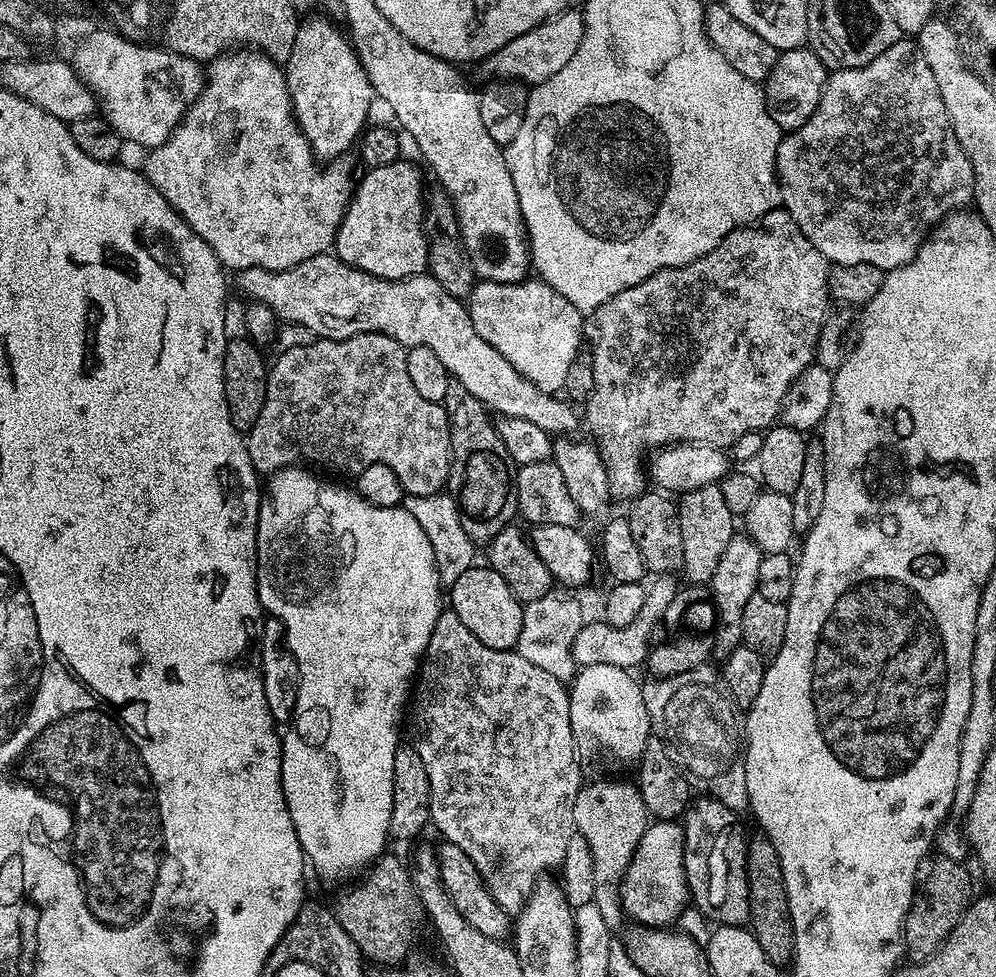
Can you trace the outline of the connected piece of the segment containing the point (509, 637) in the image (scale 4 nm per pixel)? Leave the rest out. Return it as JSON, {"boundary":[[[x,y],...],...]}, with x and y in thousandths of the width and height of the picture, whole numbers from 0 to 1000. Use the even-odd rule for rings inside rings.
{"boundary":[[[475,579],[467,583],[459,594],[452,598],[454,618],[452,625],[462,634],[464,641],[484,657],[484,661],[492,661],[496,665],[509,667],[517,664],[522,646],[526,640],[526,619],[516,612],[514,599],[504,592],[493,579]]]}

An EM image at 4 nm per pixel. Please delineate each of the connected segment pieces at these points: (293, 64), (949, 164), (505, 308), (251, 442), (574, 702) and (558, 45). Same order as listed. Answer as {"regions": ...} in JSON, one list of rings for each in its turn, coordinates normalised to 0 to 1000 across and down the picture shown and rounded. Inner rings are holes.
{"regions":[[[[302,19],[289,60],[284,62],[283,73],[300,138],[325,166],[344,161],[341,159],[352,147],[354,150],[355,144],[366,134],[370,126],[369,114],[376,103],[373,86],[354,46],[329,21]]],[[[905,39],[901,45],[894,47],[894,51],[886,51],[886,55],[882,55],[878,63],[869,63],[869,68],[845,70],[832,77],[817,117],[813,117],[813,121],[804,131],[788,138],[779,151],[779,183],[785,198],[786,212],[795,220],[807,243],[830,264],[832,271],[848,274],[870,272],[895,276],[913,270],[918,260],[928,251],[928,247],[933,245],[936,234],[948,222],[971,214],[980,199],[978,174],[954,129],[954,117],[950,117],[946,96],[942,96],[942,84],[938,84],[938,74],[934,72],[934,68],[930,68],[930,59],[926,59],[924,48],[912,39]]],[[[533,286],[523,291],[502,291],[506,289],[498,287],[479,290],[468,314],[476,338],[522,385],[540,399],[558,403],[565,398],[574,369],[579,367],[578,359],[584,356],[584,321],[545,287]]],[[[369,341],[366,344],[352,344],[346,348],[318,347],[316,350],[308,352],[298,351],[294,355],[287,357],[274,373],[272,369],[265,390],[265,415],[259,424],[259,428],[247,443],[249,468],[258,484],[273,483],[269,485],[277,485],[282,481],[293,481],[298,477],[308,477],[310,480],[326,479],[329,483],[346,483],[352,489],[357,489],[365,479],[372,477],[373,474],[386,474],[399,487],[402,498],[411,509],[434,508],[447,498],[445,495],[450,491],[450,471],[452,475],[456,467],[452,422],[451,419],[445,418],[445,412],[430,410],[421,402],[419,390],[410,381],[410,364],[403,353],[389,344]]],[[[588,681],[579,687],[570,704],[572,747],[579,771],[607,778],[610,782],[638,783],[651,762],[651,725],[630,684],[612,681]]],[[[581,11],[562,12],[559,16],[553,16],[551,20],[545,20],[540,27],[528,31],[528,35],[520,35],[516,43],[508,43],[504,51],[485,62],[484,70],[498,78],[494,80],[502,84],[521,84],[526,88],[543,86],[556,80],[556,76],[560,76],[560,72],[564,72],[564,68],[568,68],[568,63],[576,57],[583,32],[584,16]]]]}

